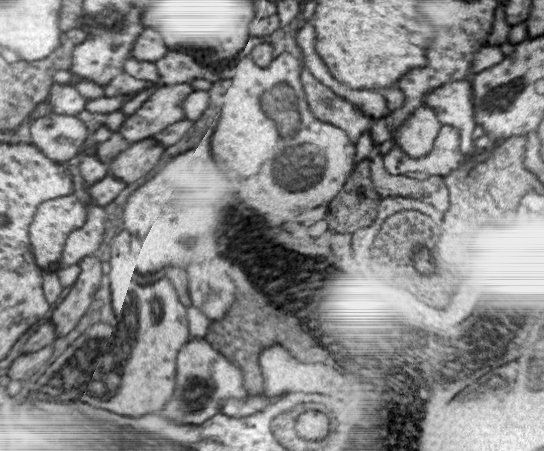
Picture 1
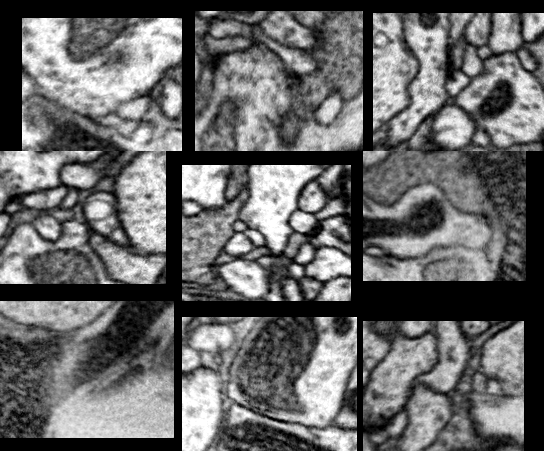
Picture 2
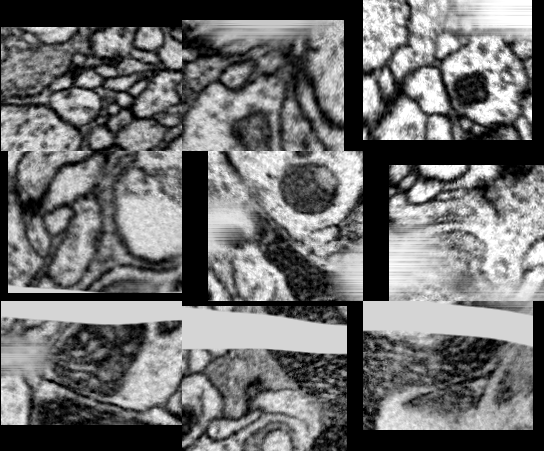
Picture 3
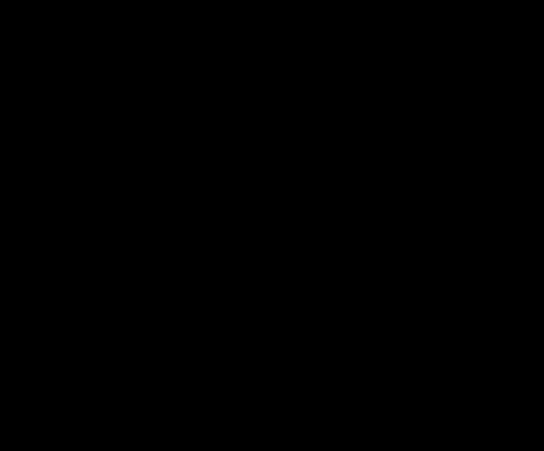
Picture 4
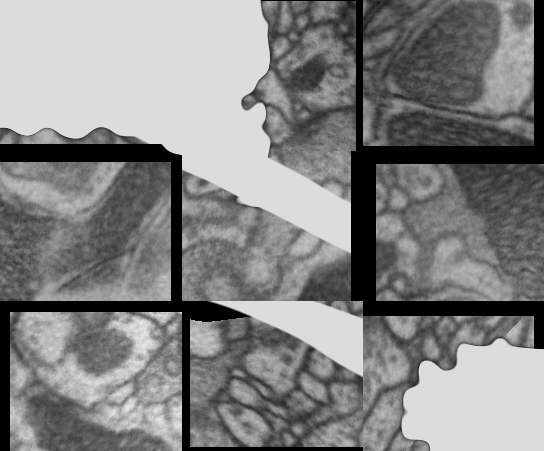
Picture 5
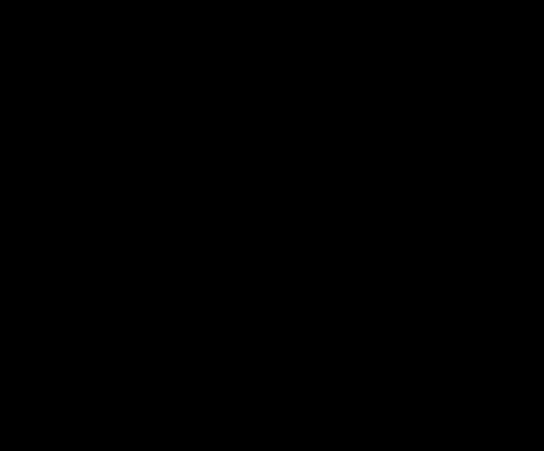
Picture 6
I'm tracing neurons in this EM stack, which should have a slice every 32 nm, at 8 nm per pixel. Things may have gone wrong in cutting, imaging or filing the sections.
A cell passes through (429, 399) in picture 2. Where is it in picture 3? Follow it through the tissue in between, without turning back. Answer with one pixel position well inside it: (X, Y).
(69, 269)

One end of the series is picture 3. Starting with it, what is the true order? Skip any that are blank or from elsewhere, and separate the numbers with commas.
3, 1, 5, 2

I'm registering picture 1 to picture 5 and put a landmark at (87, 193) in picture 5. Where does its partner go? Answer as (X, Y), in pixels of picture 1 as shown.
(452, 310)

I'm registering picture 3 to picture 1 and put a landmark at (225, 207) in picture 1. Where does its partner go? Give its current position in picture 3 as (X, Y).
(252, 213)

